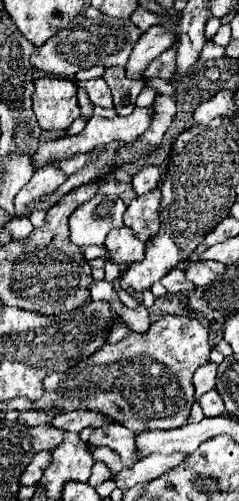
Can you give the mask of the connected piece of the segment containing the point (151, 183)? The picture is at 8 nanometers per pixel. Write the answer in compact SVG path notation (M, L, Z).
M146 165L132 177L132 187L136 195L144 195L158 185L158 179L160 179L160 169L156 165Z

